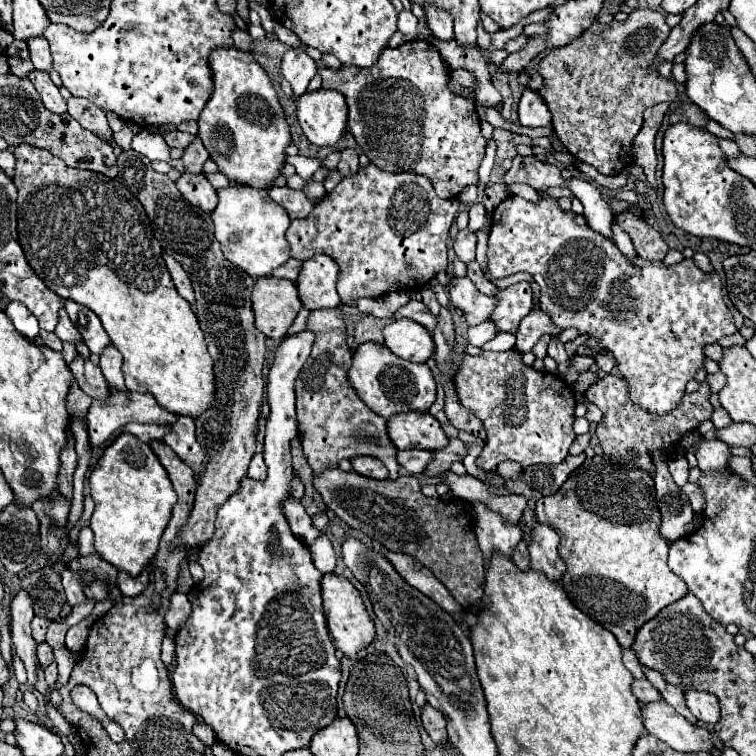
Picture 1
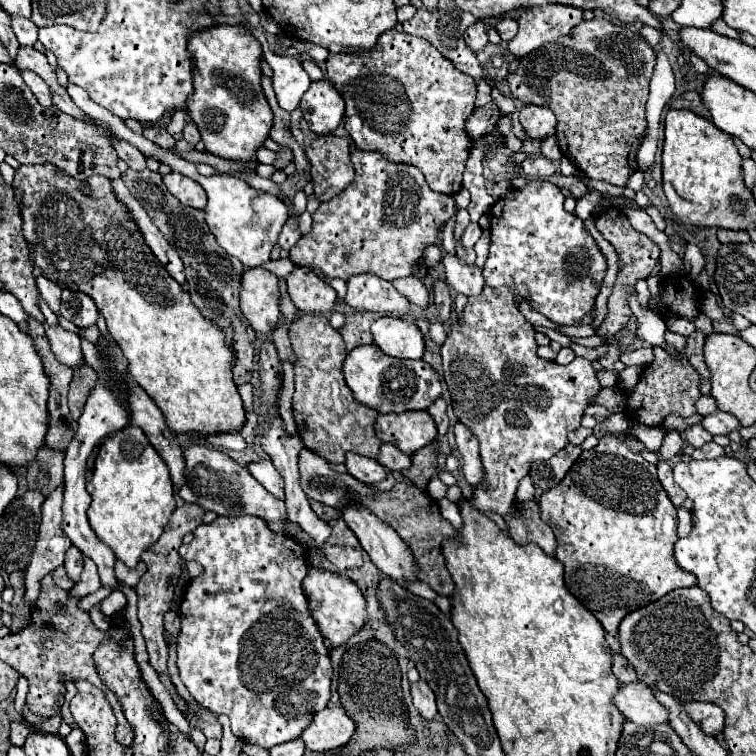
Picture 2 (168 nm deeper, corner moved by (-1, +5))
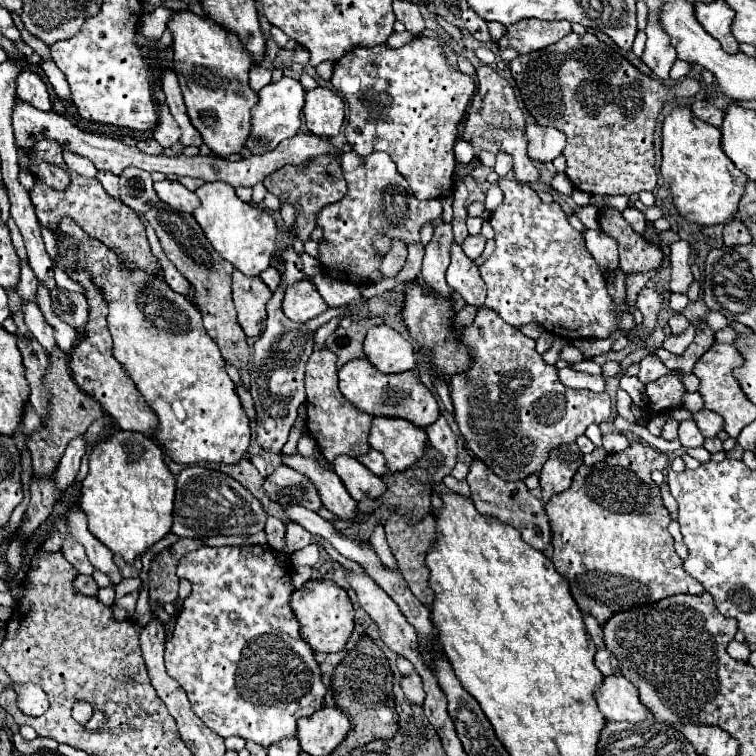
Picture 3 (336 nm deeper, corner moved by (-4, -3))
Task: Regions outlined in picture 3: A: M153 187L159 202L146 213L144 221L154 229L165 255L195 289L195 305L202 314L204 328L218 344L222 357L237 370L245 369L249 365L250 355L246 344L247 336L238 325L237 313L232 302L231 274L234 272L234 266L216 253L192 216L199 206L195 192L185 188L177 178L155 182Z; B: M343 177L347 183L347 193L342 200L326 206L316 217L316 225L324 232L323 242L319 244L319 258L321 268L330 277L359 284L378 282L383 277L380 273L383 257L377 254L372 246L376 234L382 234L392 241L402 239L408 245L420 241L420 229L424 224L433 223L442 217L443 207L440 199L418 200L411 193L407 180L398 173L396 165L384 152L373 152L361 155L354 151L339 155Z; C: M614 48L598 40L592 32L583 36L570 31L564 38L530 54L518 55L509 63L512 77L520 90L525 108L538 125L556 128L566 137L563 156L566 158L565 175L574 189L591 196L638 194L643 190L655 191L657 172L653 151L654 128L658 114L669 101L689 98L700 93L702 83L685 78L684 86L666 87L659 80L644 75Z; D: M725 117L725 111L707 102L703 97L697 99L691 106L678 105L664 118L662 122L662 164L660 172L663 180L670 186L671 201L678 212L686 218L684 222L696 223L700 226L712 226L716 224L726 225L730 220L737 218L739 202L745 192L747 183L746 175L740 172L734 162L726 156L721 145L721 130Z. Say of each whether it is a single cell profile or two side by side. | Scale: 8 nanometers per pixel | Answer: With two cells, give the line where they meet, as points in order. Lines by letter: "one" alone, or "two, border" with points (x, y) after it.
A: two, border (159, 201), (163, 201), (175, 211), (191, 213)
B: one
C: one
D: two, border (691, 106), (691, 111), (698, 118), (719, 128)

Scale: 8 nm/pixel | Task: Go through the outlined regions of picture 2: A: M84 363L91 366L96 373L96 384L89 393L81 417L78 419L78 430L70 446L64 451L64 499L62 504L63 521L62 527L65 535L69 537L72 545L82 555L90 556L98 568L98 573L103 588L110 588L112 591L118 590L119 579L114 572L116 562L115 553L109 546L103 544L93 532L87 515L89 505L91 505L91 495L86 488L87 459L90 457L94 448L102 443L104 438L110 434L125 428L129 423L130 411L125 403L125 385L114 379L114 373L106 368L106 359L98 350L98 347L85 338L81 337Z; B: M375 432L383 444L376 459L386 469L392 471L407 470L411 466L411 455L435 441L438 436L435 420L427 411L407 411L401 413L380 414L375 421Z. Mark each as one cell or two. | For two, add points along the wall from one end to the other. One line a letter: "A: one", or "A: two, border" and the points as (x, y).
A: one
B: two, border (383, 443), (392, 443), (410, 456)

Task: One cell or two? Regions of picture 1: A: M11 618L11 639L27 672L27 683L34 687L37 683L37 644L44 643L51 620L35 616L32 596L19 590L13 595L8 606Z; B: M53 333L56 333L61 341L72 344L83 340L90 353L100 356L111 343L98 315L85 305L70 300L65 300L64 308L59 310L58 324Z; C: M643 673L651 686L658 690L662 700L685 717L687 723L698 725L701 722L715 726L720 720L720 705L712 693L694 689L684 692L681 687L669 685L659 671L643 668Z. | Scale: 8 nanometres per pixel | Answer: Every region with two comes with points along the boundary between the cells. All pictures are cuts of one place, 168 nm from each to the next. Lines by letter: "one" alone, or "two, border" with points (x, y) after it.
A: two, border (35, 616), (30, 621), (30, 633), (37, 643)
B: two, border (64, 308), (65, 313), (78, 331), (81, 339)
C: two, border (685, 692), (684, 702), (693, 716), (699, 721)

